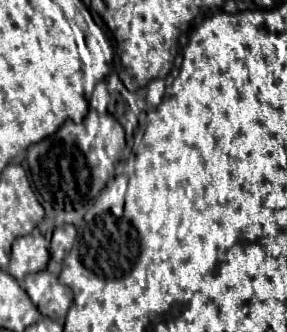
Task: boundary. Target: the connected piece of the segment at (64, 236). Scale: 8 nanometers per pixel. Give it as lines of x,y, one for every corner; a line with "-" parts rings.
73,225
58,227
52,235
52,247
50,255
54,261
62,261
64,255
69,252
76,240
77,231

